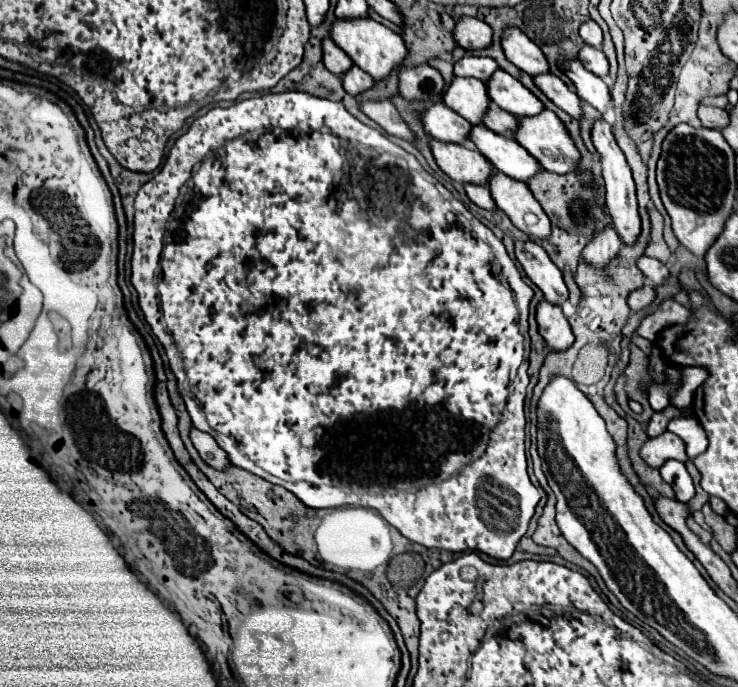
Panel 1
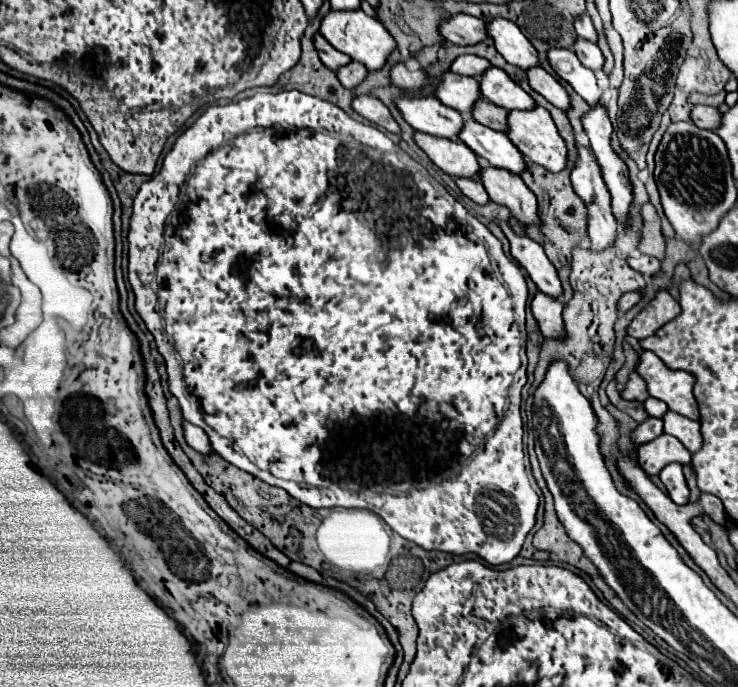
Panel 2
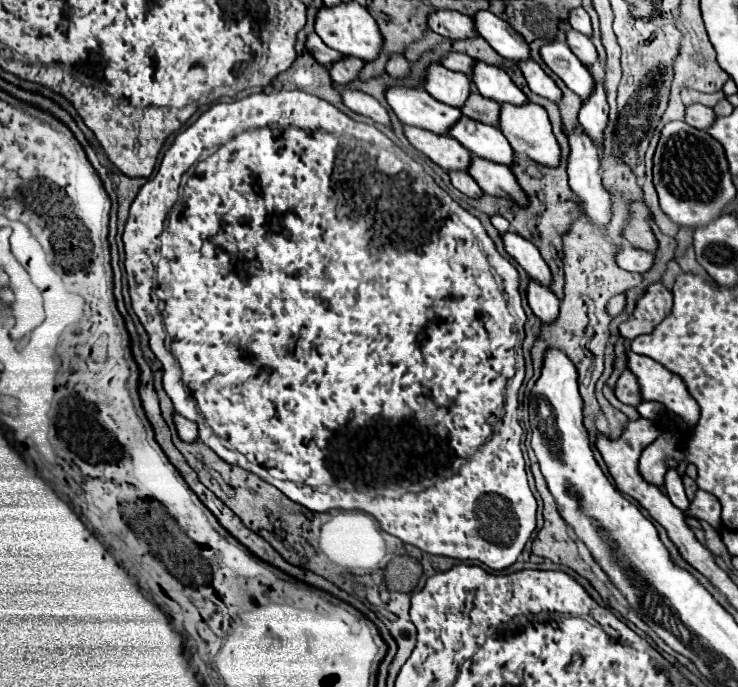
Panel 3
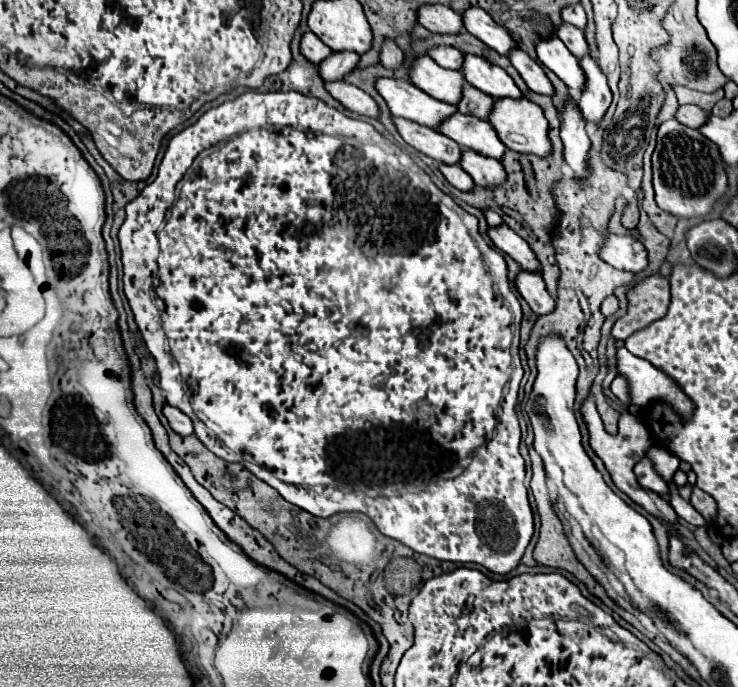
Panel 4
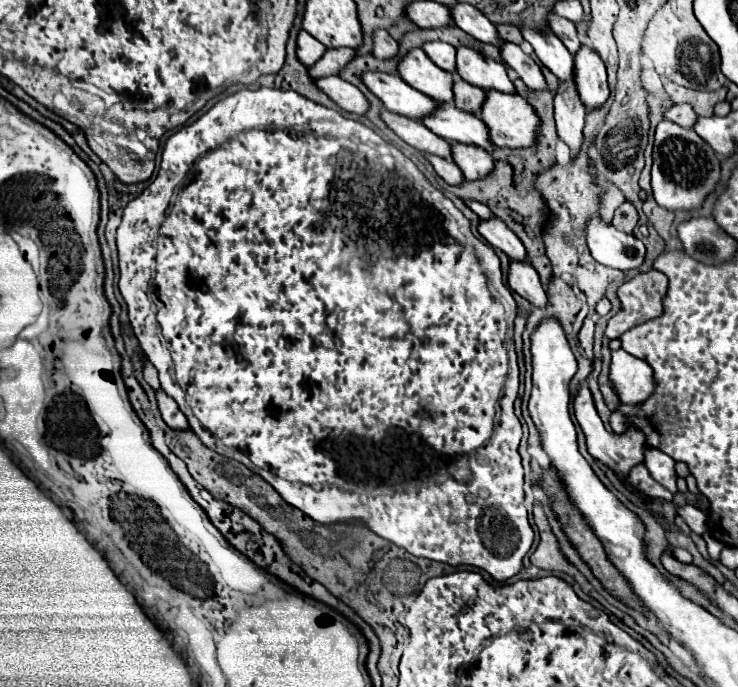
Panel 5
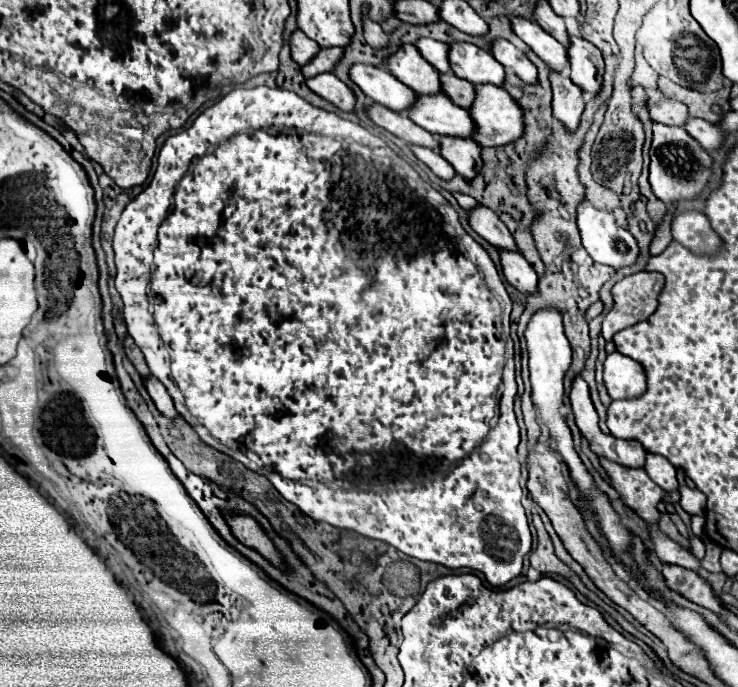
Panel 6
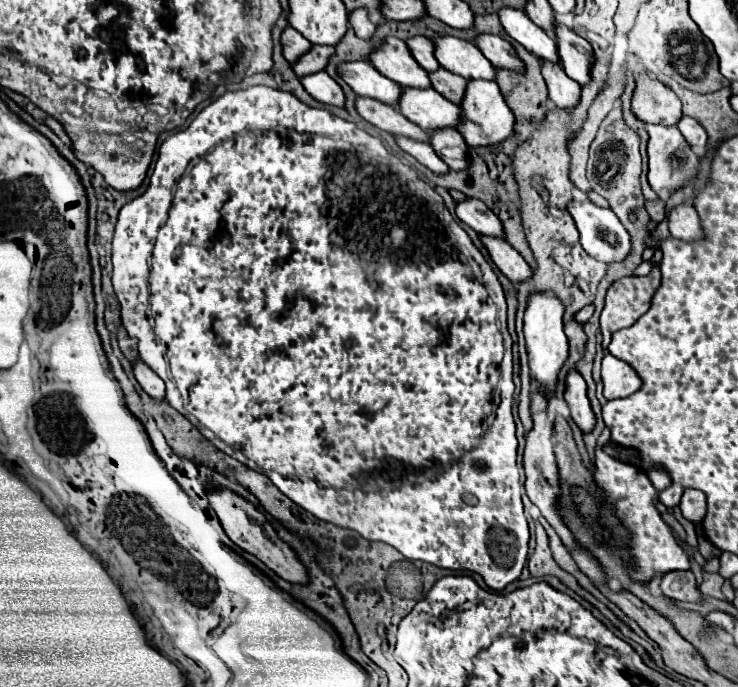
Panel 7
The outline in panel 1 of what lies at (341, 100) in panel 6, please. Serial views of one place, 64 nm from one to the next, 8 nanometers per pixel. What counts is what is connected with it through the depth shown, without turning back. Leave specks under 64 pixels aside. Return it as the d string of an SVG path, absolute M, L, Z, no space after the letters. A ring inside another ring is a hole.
M370 100L370 102L362 102L360 104L360 110L370 118L374 120L378 126L382 126L388 134L392 136L398 136L398 138L404 138L404 140L412 140L412 132L410 128L400 120L400 114L396 112L394 104L388 102L388 100Z

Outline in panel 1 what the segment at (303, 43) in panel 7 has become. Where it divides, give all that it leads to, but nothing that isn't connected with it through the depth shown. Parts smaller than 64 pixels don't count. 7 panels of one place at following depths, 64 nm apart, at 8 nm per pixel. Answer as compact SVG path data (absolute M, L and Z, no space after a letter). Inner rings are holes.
M328 38L322 40L322 52L324 52L324 54L322 54L322 62L324 62L324 66L326 66L332 74L342 76L346 70L352 68L350 56L348 56L344 50L340 50L332 40L328 40Z

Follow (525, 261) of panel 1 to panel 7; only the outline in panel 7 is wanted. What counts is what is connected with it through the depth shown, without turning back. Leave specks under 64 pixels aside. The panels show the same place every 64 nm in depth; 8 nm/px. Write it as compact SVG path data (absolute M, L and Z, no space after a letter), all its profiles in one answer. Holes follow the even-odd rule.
M466 198L462 202L456 202L456 216L464 224L468 224L472 230L476 230L478 234L504 238L504 232L502 232L498 216L494 216L494 212L482 200Z

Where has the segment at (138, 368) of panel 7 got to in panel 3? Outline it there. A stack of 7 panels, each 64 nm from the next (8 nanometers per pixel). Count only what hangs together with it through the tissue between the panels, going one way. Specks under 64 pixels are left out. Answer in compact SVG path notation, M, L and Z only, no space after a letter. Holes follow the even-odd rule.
M174 414L174 426L178 430L178 436L184 440L184 442L192 442L198 438L198 428L194 422L190 422L188 418L180 416L180 414Z

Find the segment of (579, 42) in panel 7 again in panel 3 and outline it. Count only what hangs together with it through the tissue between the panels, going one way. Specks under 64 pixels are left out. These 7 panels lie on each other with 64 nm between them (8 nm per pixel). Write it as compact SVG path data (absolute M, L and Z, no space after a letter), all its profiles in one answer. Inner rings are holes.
M596 80L592 96L582 100L582 108L578 112L578 122L586 130L586 134L600 144L602 142L602 132L608 122L608 98L604 86Z

